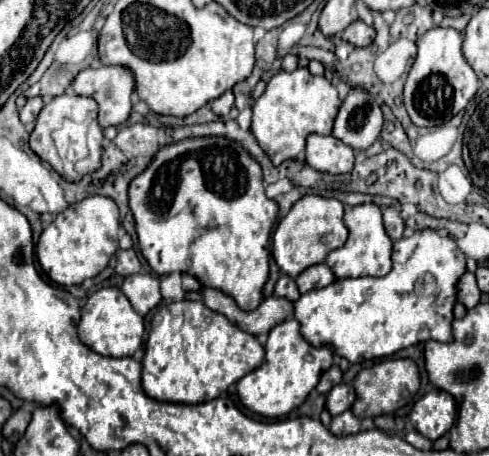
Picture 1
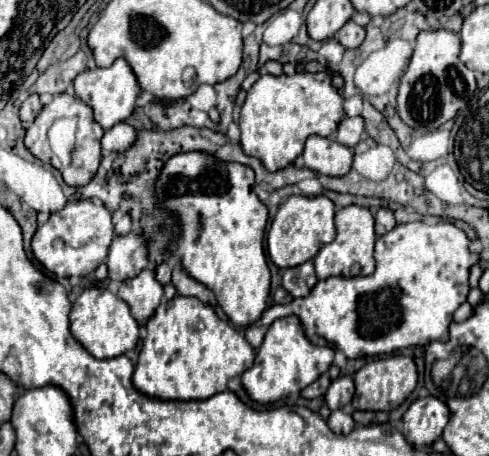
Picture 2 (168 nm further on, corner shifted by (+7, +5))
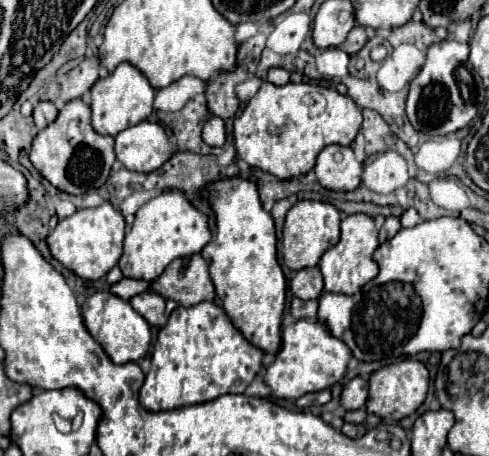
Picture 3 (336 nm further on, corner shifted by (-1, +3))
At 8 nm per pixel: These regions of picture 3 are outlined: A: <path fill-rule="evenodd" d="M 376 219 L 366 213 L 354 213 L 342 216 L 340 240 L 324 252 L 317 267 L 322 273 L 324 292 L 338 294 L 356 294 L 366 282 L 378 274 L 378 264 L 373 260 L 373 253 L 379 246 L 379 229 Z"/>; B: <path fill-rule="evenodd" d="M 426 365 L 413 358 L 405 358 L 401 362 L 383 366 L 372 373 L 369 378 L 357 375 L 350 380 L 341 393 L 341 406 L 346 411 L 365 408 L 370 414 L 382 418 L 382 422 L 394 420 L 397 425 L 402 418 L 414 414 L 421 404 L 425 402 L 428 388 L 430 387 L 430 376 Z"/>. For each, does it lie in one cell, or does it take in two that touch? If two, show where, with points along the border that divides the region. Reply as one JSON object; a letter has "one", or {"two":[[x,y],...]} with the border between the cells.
{"A":"one","B":{"two":[[368,378],[368,394],[364,404],[365,407]]}}

